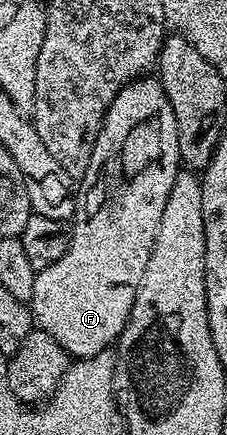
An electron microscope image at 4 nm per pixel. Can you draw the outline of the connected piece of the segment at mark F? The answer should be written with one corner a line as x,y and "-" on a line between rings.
139,77
122,87
120,93
112,101
112,105
106,110
102,128
96,137
96,145
92,149
90,164
84,176
84,183
87,183
90,188
83,193
82,200
81,195
77,200
72,216
74,228
70,231
70,244
67,247
65,244
64,250
59,254
58,258
53,263
45,264
34,277
32,301
29,306
34,312
37,326
41,330
47,331
62,346
67,356
73,357
75,360
91,359
96,353
107,350
126,328
126,322
136,297
136,289
140,285
140,277
144,277
144,265
148,265
148,257
152,253
152,245
156,241
156,233
160,225
160,213
164,213
164,201
168,201
168,193
172,193
172,185
176,181
180,170
179,153
180,145
178,144
176,117
172,113
172,105
157,78

